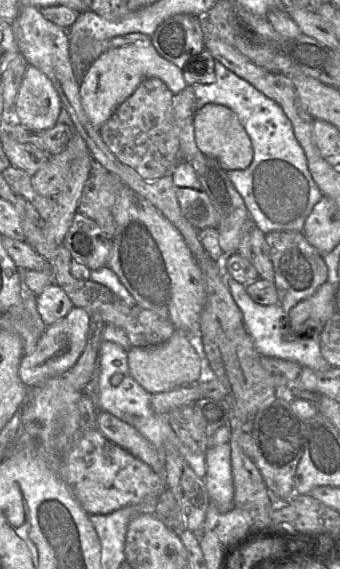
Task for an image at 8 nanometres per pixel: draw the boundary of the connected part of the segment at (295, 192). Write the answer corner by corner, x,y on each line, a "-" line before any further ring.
217,60
214,71
214,83
191,85
194,88
196,108
199,110
206,104
230,108
237,114
251,140
253,159
249,167
226,171
242,197
249,216
264,234
272,231
302,232
307,217
324,195
312,178
291,121
274,100

